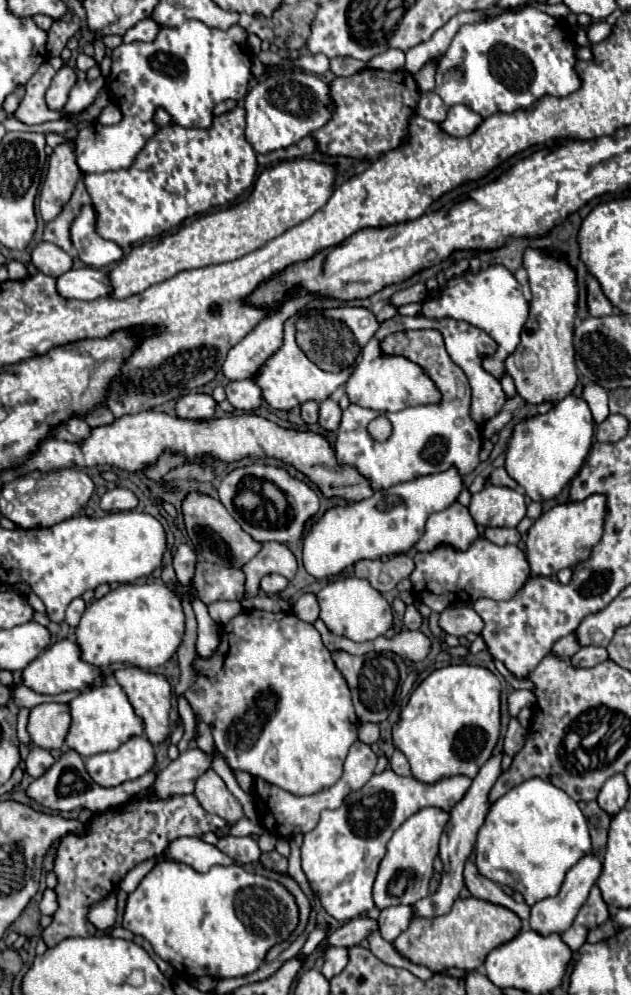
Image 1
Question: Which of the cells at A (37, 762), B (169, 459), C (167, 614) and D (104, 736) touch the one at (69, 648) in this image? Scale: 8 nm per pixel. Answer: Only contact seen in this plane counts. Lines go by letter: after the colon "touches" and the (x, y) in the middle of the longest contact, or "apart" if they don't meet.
A: apart
B: apart
C: touches (84, 659)
D: touches (94, 687)

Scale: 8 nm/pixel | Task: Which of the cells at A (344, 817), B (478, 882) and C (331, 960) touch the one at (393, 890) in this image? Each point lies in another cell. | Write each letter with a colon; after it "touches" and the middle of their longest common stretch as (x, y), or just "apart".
A: touches (389, 839)
B: apart
C: apart

